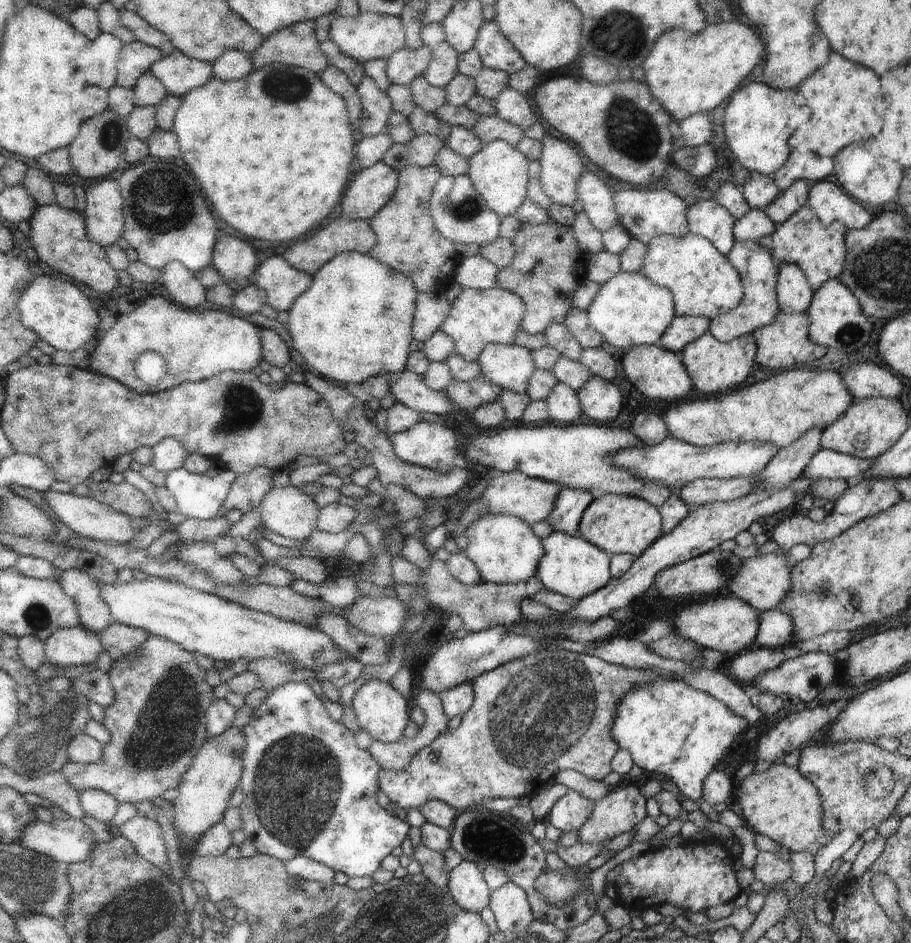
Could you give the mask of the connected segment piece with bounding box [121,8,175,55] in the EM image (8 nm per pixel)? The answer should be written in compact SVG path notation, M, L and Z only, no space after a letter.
M124 8L121 10L121 14L123 24L135 33L140 42L159 48L168 55L175 50L175 45L171 43L170 38L155 26L148 24L139 13Z

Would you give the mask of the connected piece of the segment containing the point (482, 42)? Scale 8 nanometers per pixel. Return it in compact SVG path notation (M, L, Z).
M494 20L483 24L474 48L479 52L483 66L487 69L510 74L522 70L527 65L519 49L500 32L499 24Z

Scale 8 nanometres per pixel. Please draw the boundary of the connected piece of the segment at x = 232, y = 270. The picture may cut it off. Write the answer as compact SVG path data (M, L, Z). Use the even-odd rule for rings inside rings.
M226 234L215 244L211 264L227 282L247 283L258 267L258 256L246 238Z

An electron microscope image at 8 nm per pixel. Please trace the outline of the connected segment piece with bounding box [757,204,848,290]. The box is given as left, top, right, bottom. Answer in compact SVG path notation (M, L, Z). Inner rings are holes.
M806 204L783 223L777 224L770 236L763 236L757 242L770 250L778 263L799 265L805 272L808 282L812 284L812 288L818 290L828 279L838 279L838 275L844 272L848 252L847 229L840 221L825 225L816 216L816 212Z

